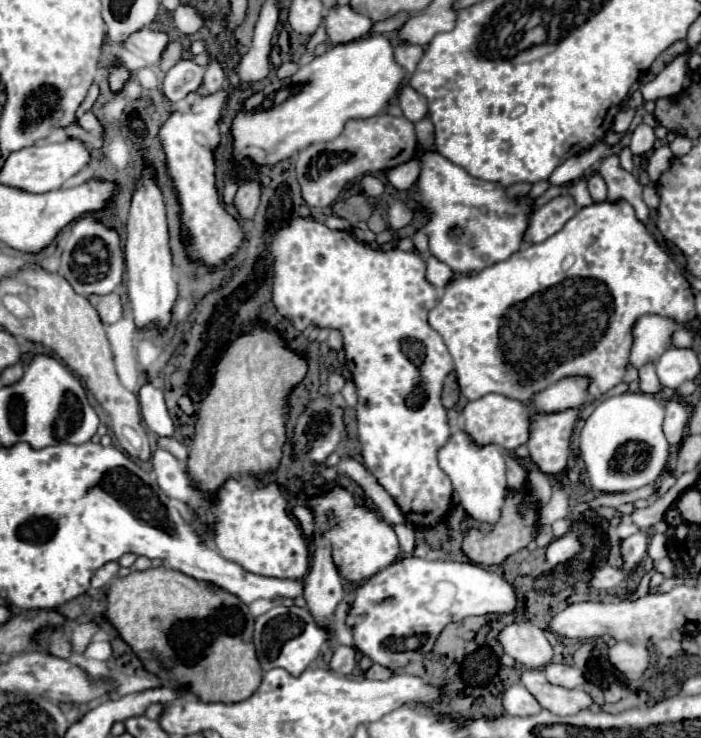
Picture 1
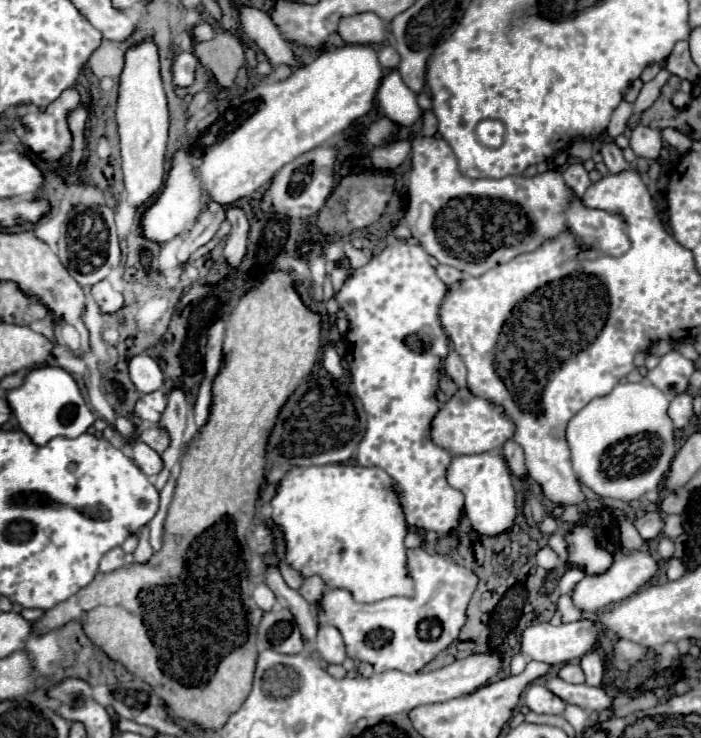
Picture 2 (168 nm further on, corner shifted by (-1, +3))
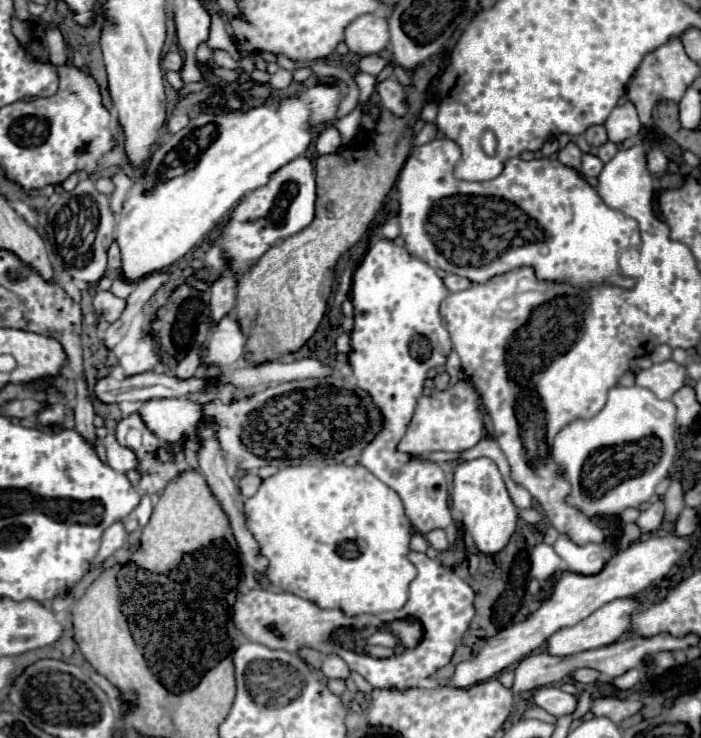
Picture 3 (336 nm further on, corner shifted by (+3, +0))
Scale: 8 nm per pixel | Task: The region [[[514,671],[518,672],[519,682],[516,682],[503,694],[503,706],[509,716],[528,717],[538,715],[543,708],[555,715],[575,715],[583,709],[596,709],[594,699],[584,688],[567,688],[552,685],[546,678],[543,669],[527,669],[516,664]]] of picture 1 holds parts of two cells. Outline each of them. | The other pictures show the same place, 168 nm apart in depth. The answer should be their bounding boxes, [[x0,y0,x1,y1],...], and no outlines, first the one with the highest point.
[[514,664,596,715],[502,681,543,717]]

